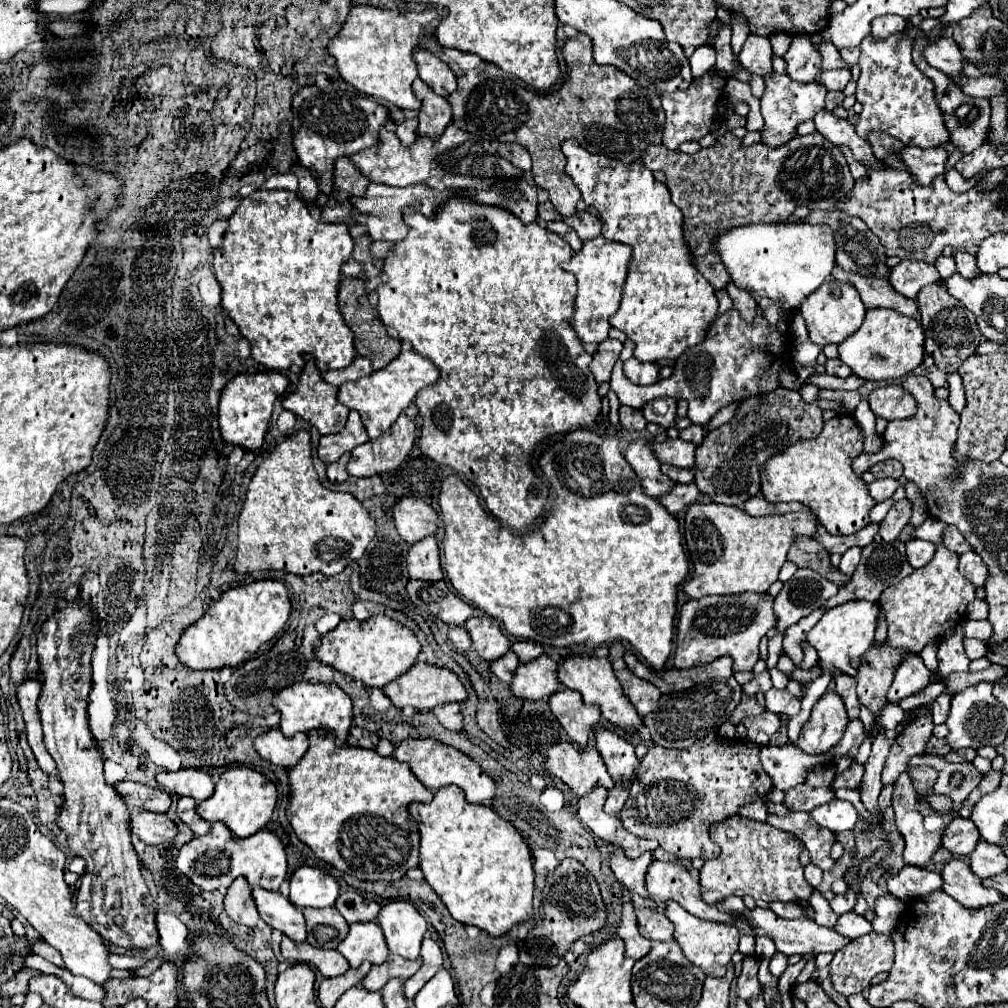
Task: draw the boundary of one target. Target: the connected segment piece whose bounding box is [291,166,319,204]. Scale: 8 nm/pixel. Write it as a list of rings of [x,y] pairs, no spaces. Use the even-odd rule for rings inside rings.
[[[295,166],[295,168],[291,168],[291,172],[299,178],[299,194],[301,194],[301,198],[307,200],[309,204],[315,202],[317,196],[319,196],[319,186],[317,186],[313,174],[303,166]]]

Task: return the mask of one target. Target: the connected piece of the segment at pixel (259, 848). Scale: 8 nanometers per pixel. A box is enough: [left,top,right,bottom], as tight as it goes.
[175,822,287,890]

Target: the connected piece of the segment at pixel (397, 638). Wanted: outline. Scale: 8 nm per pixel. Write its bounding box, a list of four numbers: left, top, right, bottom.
[315,614,421,688]

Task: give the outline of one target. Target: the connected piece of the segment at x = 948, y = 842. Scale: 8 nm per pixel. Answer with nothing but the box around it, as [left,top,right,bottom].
[943,818,981,854]

